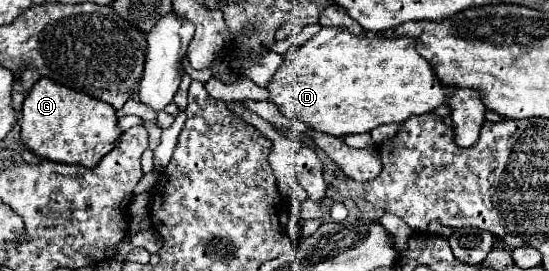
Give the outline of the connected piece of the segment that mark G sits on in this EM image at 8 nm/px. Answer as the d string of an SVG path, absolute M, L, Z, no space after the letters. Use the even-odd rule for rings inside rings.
M47 78L35 82L27 92L21 116L21 144L35 156L53 162L83 164L91 168L115 148L121 136L117 126L117 110L113 106Z

